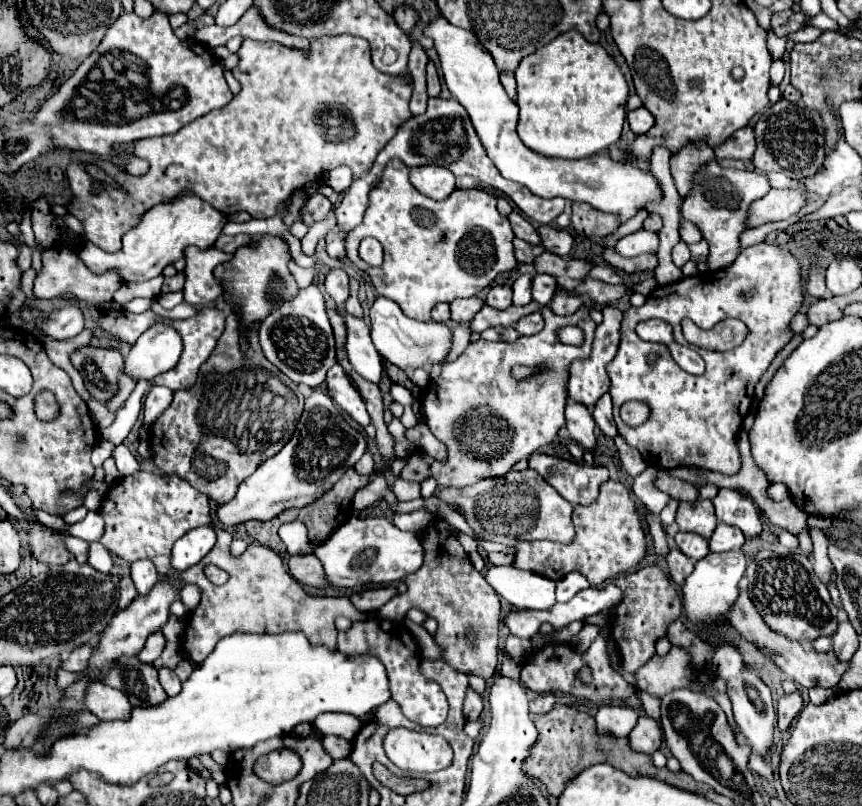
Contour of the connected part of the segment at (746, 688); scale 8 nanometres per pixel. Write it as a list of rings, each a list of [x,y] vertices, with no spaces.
[[[718,646],[716,648],[716,652],[712,656],[712,670],[718,676],[728,680],[728,698],[732,700],[734,720],[736,720],[740,732],[746,736],[752,752],[756,752],[758,756],[764,758],[774,746],[772,738],[774,738],[774,724],[776,724],[776,712],[774,712],[770,688],[758,676],[748,674],[744,670],[744,660],[734,646]]]

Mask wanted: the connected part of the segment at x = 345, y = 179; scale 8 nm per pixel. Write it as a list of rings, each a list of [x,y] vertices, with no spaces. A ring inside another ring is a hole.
[[[342,164],[342,166],[336,166],[334,170],[330,170],[326,176],[326,184],[332,186],[336,192],[342,192],[344,188],[348,188],[352,184],[352,170]]]

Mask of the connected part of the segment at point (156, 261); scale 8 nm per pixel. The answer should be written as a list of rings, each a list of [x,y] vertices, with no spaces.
[[[182,194],[168,202],[160,202],[160,204],[152,206],[148,212],[144,212],[140,216],[140,222],[124,234],[122,250],[118,254],[109,254],[90,242],[82,242],[78,246],[78,256],[94,272],[118,268],[120,276],[124,280],[146,282],[146,280],[162,274],[162,270],[170,262],[182,258],[182,252],[186,246],[210,248],[214,244],[214,240],[220,236],[224,224],[226,224],[224,214],[220,214],[214,206],[210,206],[196,194]]]

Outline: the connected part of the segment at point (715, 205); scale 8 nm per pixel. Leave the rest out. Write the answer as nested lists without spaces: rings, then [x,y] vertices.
[[[710,160],[702,164],[694,178],[692,190],[684,198],[682,216],[684,220],[698,226],[702,238],[708,242],[708,270],[714,272],[718,268],[730,266],[740,254],[740,234],[748,230],[748,210],[750,204],[762,198],[768,192],[768,180],[762,172],[752,170],[736,170],[736,168],[722,168],[718,160]]]

